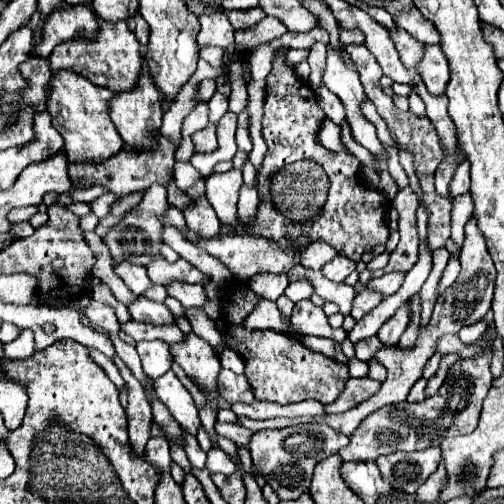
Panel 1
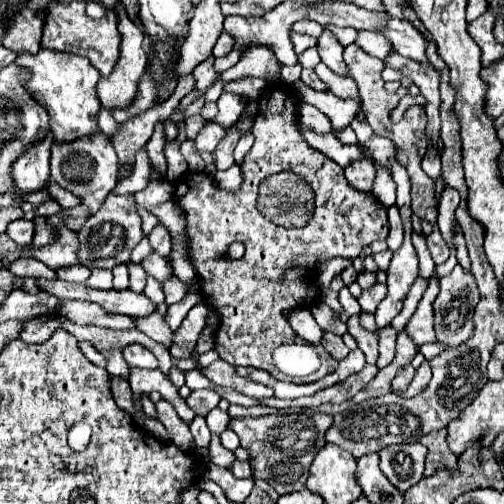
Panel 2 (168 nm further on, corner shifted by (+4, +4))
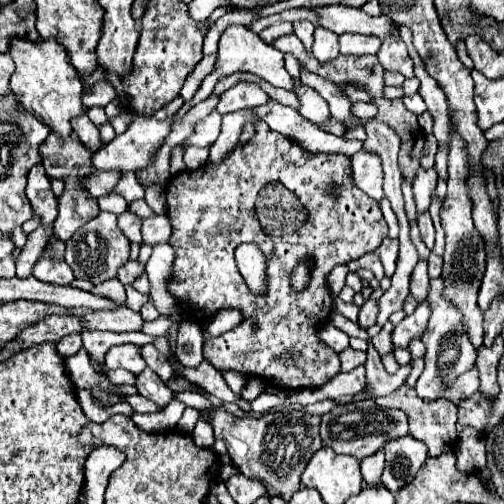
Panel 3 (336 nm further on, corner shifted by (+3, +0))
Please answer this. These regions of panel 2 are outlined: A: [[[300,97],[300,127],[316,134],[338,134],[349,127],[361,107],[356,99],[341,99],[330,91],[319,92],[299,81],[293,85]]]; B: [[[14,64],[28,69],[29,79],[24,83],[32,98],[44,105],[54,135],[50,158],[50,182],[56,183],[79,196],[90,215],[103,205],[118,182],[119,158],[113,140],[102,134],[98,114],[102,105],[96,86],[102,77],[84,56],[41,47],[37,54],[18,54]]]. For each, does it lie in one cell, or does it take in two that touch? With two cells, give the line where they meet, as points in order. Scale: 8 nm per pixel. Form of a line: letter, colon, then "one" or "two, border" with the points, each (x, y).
A: two, border (301, 102), (311, 103), (318, 107), (327, 117), (333, 131)
B: two, border (99, 132), (79, 137), (72, 141), (54, 143)

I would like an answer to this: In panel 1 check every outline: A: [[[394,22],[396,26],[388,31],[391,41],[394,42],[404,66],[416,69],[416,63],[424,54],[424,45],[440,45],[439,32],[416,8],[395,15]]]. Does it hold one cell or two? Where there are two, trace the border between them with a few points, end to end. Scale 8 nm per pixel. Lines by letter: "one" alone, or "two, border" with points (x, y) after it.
A: two, border (396, 26), (401, 26), (424, 44)

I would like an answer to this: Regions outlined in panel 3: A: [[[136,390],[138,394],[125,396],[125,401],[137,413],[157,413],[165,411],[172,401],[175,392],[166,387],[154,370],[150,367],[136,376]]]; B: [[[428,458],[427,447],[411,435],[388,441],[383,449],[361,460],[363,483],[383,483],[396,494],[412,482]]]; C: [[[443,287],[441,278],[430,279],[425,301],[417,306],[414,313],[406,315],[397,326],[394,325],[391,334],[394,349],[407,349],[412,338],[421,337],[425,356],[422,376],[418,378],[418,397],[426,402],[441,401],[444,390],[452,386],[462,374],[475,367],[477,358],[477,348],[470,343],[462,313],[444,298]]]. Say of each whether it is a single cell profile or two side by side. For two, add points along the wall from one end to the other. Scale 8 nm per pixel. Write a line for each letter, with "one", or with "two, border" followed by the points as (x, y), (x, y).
A: two, border (138, 394), (153, 401), (160, 410)
B: two, border (383, 448), (384, 464), (380, 476), (381, 482)
C: two, border (425, 301), (430, 312), (421, 336)

